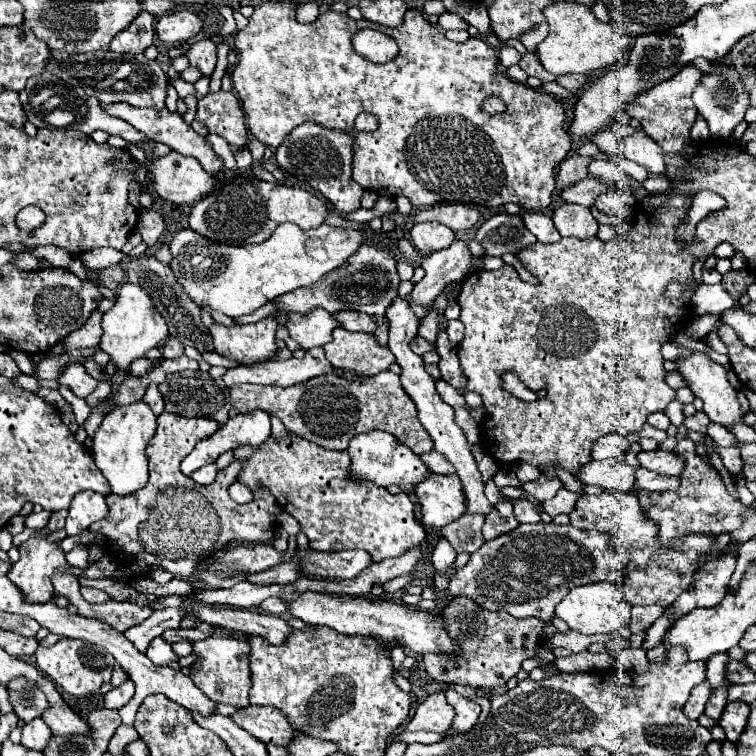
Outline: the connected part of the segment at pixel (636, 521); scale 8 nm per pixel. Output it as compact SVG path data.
M604 490L598 496L584 494L570 512L570 524L584 530L606 532L612 536L612 548L628 552L630 562L620 580L620 586L626 588L624 596L632 606L658 604L668 608L692 584L692 576L700 568L700 558L706 558L708 562L724 554L722 550L714 550L712 534L684 536L684 540L674 540L674 544L658 542L658 526L644 514L634 492Z

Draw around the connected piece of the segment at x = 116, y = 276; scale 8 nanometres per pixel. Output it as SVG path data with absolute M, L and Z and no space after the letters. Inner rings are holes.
M110 266L98 272L100 276L100 284L110 288L110 290L118 290L118 286L124 282L124 270L120 266Z

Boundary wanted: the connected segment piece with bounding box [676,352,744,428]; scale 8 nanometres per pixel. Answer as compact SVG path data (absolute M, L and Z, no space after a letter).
M694 352L690 358L678 360L676 366L678 366L678 372L686 378L688 386L694 392L694 396L704 402L704 412L708 414L708 418L712 422L720 422L724 428L732 428L736 424L744 424L744 412L742 412L740 402L736 398L736 390L730 386L728 378L726 378L726 370L720 364L712 362L706 354Z

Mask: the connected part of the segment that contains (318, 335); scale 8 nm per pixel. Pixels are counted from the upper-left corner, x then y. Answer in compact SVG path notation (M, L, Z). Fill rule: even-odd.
M316 308L308 314L290 314L286 320L290 338L296 340L304 350L328 344L332 340L332 330L336 326L338 324L334 324L330 312L322 308Z

